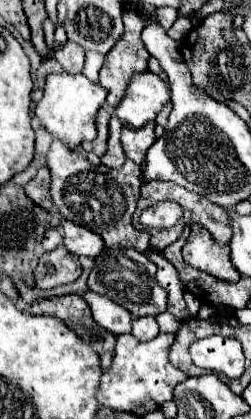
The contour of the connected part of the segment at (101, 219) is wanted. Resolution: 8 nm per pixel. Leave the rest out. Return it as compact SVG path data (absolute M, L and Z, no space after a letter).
M60 140L52 142L46 154L46 166L50 170L50 200L66 220L100 234L106 246L124 244L136 248L138 252L148 250L150 234L146 230L136 230L132 224L132 214L140 198L142 166L132 160L126 160L126 164L116 170L102 164L90 166L86 156L68 150Z

